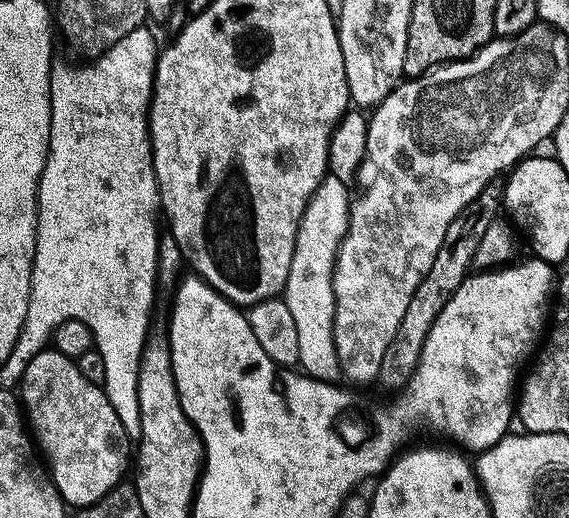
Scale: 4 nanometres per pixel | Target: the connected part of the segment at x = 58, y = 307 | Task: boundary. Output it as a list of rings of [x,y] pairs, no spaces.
[[[143,29],[132,33],[128,37],[124,37],[124,41],[120,41],[120,45],[116,45],[100,59],[95,59],[89,65],[82,65],[86,67],[69,67],[68,64],[62,61],[55,62],[54,71],[50,74],[50,100],[52,101],[52,133],[50,134],[50,152],[48,153],[48,161],[44,169],[44,177],[36,185],[36,198],[38,201],[38,240],[36,241],[36,257],[34,258],[34,268],[32,269],[32,293],[30,294],[30,304],[28,305],[27,324],[34,325],[34,323],[50,323],[49,325],[57,325],[60,323],[67,323],[68,321],[84,321],[84,325],[88,325],[88,329],[92,329],[94,334],[94,346],[100,353],[100,357],[104,357],[104,377],[106,382],[104,390],[108,401],[114,403],[116,413],[120,417],[120,425],[124,425],[127,436],[138,437],[142,434],[142,422],[140,421],[140,401],[138,400],[138,382],[140,381],[140,365],[144,357],[144,349],[146,348],[146,341],[152,334],[150,328],[150,318],[154,315],[154,298],[160,294],[158,285],[158,240],[160,238],[160,230],[158,231],[158,219],[160,223],[160,196],[158,193],[158,178],[154,176],[154,146],[150,144],[150,103],[154,99],[154,78],[158,72],[158,57],[160,54],[160,46],[154,40],[154,35],[150,29]]]

